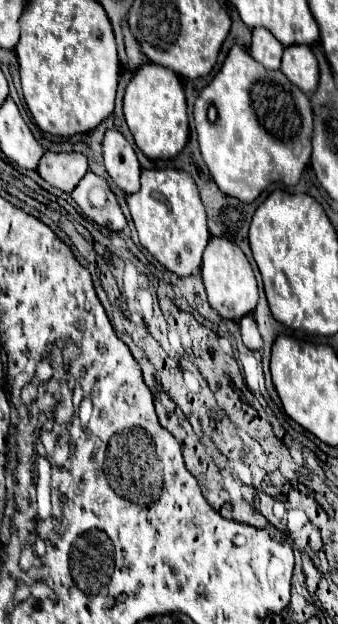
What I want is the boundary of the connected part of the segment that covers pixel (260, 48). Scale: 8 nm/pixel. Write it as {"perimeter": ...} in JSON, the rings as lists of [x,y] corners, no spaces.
{"perimeter":[[[253,28],[253,40],[251,40],[251,48],[249,54],[259,60],[265,68],[269,70],[277,70],[281,64],[281,56],[283,56],[283,44],[279,44],[279,40],[267,32],[267,28]]]}

